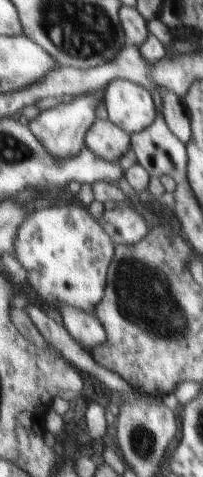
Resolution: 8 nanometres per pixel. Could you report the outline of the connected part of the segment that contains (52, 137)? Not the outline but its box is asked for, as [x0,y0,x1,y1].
[29,92,104,162]

